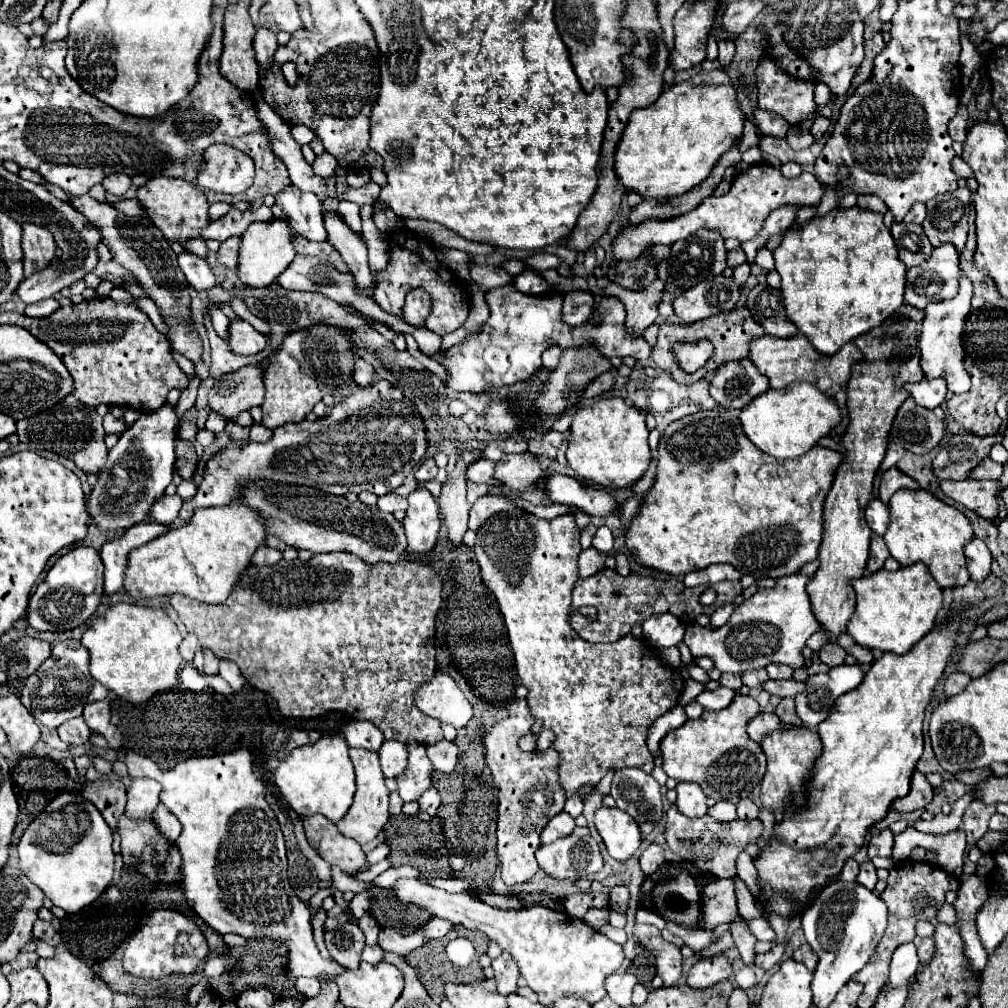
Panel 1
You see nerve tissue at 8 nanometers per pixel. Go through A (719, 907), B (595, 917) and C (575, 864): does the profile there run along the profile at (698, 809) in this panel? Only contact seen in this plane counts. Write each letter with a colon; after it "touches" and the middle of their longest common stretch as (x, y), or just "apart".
A: apart
B: apart
C: apart

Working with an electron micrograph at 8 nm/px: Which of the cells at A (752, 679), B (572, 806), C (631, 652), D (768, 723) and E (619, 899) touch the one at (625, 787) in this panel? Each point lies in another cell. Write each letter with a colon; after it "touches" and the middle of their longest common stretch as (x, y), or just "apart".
A: apart
B: apart
C: touches (635, 768)
D: apart
E: apart

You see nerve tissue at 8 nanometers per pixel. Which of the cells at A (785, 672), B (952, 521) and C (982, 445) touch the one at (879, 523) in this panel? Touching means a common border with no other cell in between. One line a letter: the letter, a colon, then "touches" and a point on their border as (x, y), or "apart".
A: apart
B: touches (889, 520)
C: apart

